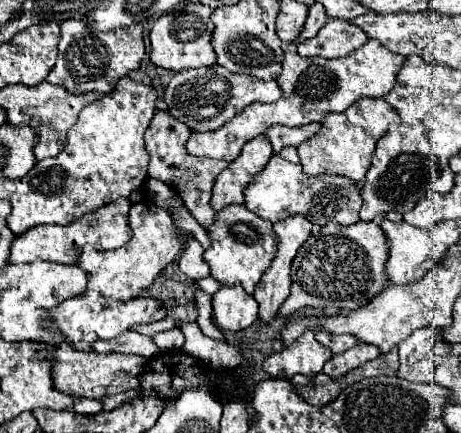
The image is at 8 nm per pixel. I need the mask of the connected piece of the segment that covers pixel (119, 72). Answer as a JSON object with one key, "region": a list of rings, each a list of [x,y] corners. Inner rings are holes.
{"region":[[[65,20],[61,24],[59,54],[47,82],[65,86],[73,94],[83,92],[111,92],[115,84],[127,76],[129,70],[139,68],[145,56],[143,44],[143,24],[133,24],[127,28],[115,28],[109,32],[97,30],[87,20]]]}

